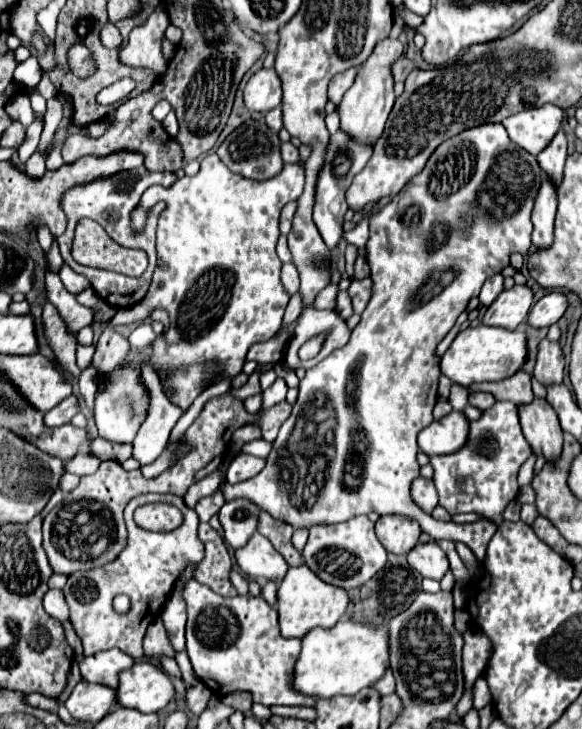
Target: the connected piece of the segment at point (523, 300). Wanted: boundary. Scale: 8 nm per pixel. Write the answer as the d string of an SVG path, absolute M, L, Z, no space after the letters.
M514 285L512 289L502 291L498 299L486 309L482 323L514 331L526 319L530 305L532 305L532 289L528 285Z

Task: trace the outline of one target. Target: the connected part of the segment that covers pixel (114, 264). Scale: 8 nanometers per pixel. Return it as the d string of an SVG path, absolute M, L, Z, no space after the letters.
M89 218L81 219L76 226L72 255L82 265L116 271L128 277L138 277L148 267L146 251L118 245L100 224Z

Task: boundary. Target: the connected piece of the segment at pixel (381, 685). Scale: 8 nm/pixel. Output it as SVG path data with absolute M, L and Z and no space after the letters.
M388 671L382 679L378 679L378 683L376 683L374 687L380 691L380 695L390 695L390 693L396 691L396 679L394 679L394 675Z

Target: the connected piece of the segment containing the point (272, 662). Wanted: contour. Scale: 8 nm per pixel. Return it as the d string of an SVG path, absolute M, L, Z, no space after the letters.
M190 581L186 585L184 599L188 605L186 651L194 673L216 697L226 697L232 691L250 691L252 699L266 707L312 707L314 701L294 689L294 663L302 649L302 641L280 635L278 611L274 607L266 605L262 597L252 597L250 593L220 597L198 581Z

